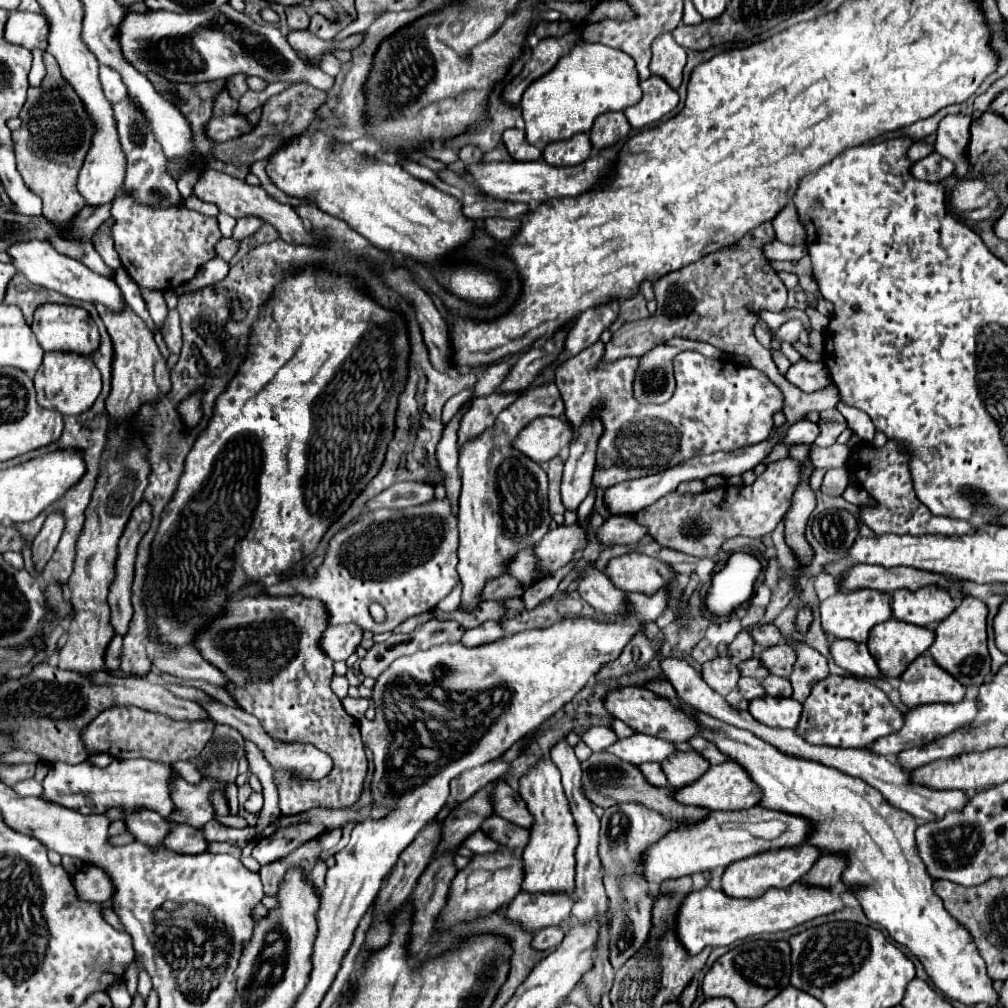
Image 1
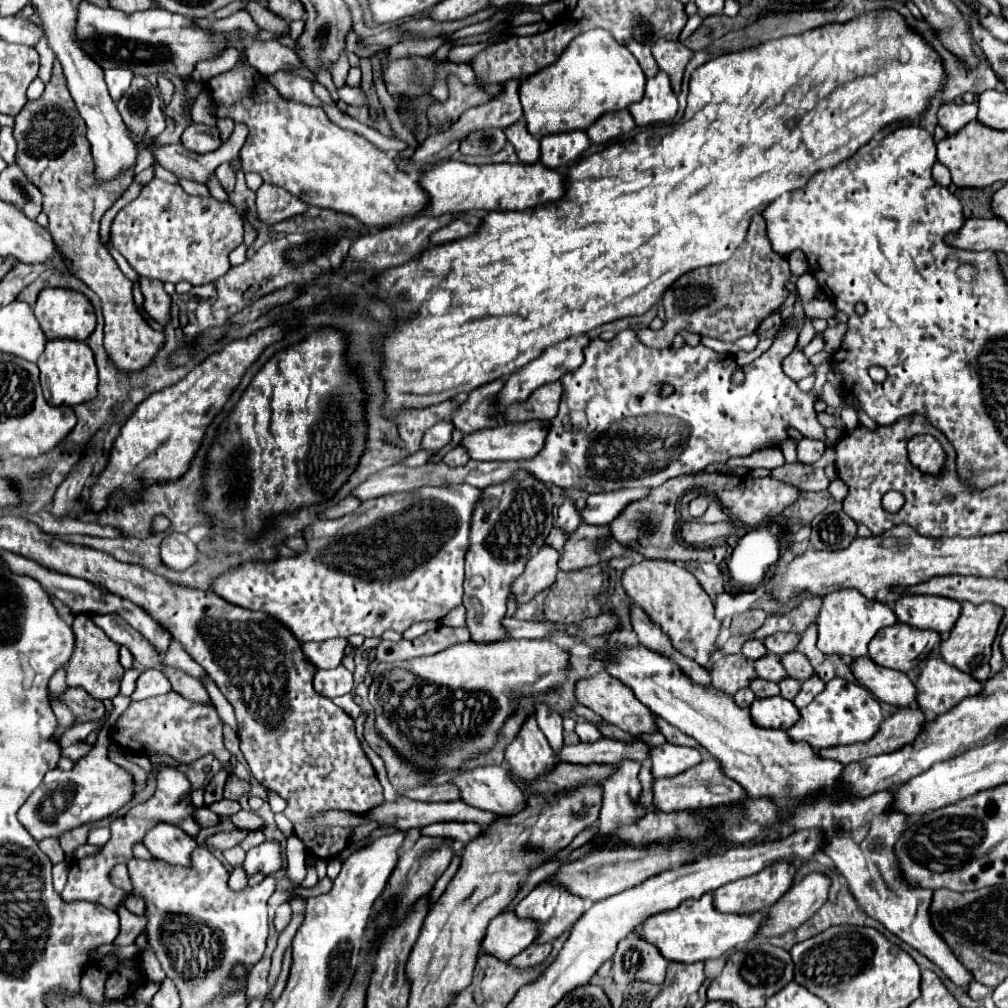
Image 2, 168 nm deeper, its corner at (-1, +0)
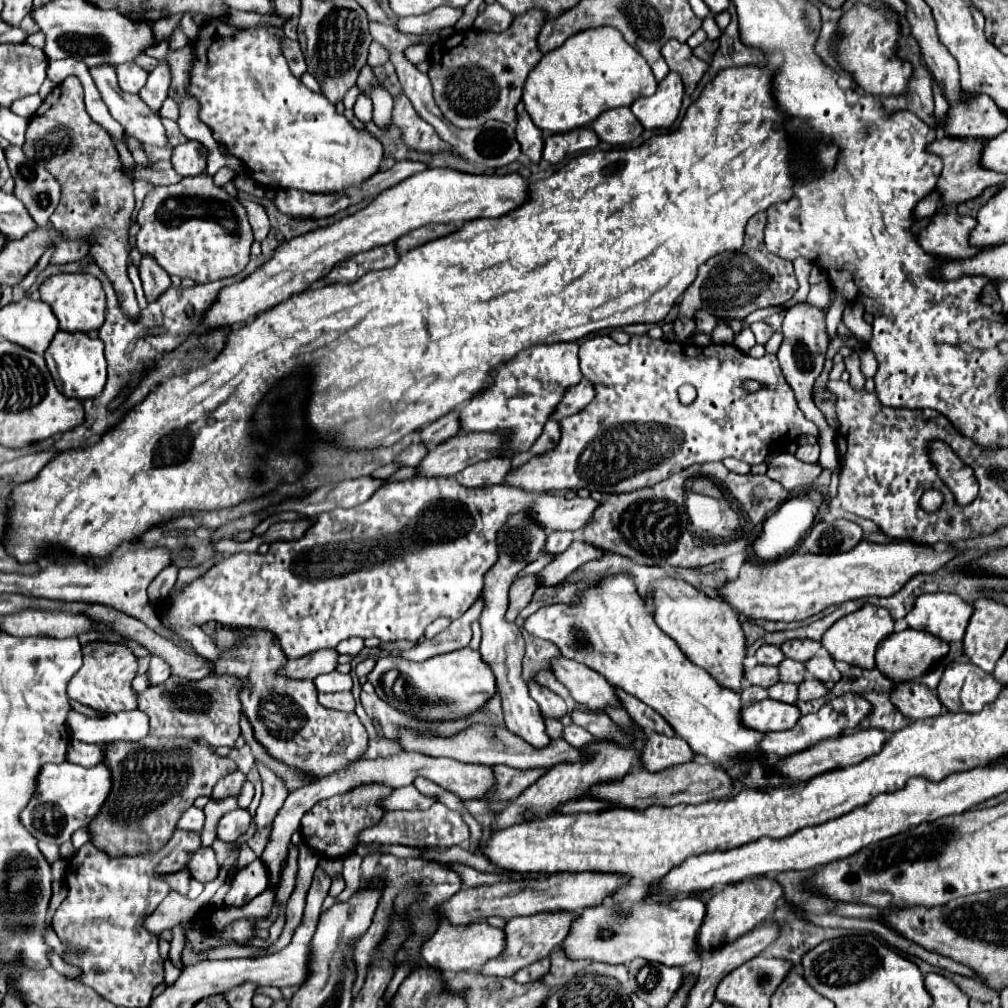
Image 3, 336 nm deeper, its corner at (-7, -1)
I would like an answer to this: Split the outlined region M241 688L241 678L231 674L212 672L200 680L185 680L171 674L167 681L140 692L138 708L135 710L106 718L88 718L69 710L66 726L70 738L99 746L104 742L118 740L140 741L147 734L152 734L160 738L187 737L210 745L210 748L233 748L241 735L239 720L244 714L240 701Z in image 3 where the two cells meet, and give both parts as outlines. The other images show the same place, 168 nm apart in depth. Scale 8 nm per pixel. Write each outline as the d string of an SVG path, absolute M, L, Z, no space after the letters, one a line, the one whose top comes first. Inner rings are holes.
M212 672L200 680L185 680L170 675L167 681L147 687L138 696L138 709L150 720L150 734L160 738L187 737L201 741L210 748L233 748L241 735L239 720L242 713L241 678Z
M138 708L106 718L88 718L69 710L66 726L70 738L99 746L118 740L140 741L150 734L149 716Z

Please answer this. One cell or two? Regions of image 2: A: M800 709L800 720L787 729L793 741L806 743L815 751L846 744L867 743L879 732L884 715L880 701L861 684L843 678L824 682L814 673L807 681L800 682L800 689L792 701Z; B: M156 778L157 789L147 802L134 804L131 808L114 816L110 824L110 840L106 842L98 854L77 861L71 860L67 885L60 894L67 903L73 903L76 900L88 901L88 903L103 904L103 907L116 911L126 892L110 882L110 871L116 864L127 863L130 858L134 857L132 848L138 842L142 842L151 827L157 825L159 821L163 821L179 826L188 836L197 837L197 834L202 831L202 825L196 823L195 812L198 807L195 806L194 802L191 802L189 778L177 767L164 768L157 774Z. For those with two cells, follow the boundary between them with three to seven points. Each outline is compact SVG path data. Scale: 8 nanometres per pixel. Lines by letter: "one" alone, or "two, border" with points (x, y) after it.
A: two, border (826, 683), (820, 692), (800, 709)
B: one

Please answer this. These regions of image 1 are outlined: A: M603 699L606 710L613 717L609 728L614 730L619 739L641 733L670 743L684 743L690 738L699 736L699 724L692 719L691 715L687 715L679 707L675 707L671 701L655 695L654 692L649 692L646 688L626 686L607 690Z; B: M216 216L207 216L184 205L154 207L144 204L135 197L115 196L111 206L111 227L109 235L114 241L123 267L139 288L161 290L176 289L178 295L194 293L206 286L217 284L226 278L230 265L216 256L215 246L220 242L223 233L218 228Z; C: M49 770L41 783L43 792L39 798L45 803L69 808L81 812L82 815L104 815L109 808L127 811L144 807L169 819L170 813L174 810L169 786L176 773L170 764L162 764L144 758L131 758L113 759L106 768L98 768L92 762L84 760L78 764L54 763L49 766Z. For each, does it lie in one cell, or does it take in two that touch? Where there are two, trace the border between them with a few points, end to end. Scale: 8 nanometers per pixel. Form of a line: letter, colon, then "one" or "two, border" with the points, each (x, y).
A: two, border (613, 719), (620, 719), (634, 732)
B: two, border (216, 256), (210, 259), (185, 284), (180, 285), (176, 289)
C: one

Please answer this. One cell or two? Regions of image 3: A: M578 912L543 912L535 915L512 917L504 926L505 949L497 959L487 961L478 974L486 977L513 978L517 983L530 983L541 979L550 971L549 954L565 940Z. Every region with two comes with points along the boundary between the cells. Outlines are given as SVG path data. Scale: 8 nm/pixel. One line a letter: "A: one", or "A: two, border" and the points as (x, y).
A: two, border (547, 958), (535, 960), (521, 968), (511, 977)

